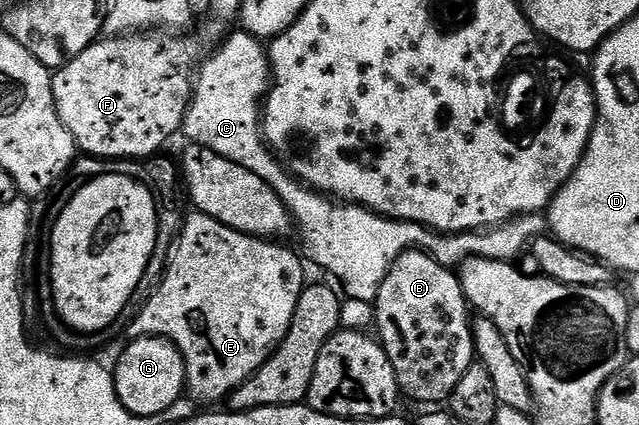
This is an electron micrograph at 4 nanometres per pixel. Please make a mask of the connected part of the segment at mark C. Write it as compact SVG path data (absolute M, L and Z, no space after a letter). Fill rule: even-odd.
M236 31L207 62L205 61L198 66L197 76L193 81L191 103L183 120L182 136L187 136L186 140L190 144L217 151L217 155L245 167L245 171L253 171L253 175L258 175L260 179L265 179L265 183L269 183L269 187L277 191L281 203L285 203L285 207L291 212L291 220L297 226L297 231L299 229L303 235L303 245L307 248L312 263L317 268L324 269L329 276L336 277L343 284L344 294L347 292L355 301L374 302L377 291L381 291L381 283L385 283L385 275L389 275L393 263L410 249L422 249L440 259L446 258L447 245L443 242L446 240L424 225L412 221L395 221L392 217L382 217L380 213L366 209L364 205L344 203L319 192L318 189L304 185L287 172L263 140L261 106L271 83L271 63L268 50L260 38Z

